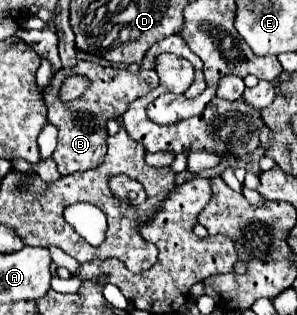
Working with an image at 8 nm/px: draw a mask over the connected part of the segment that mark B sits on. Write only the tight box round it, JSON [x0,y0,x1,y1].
[42,61,158,175]

